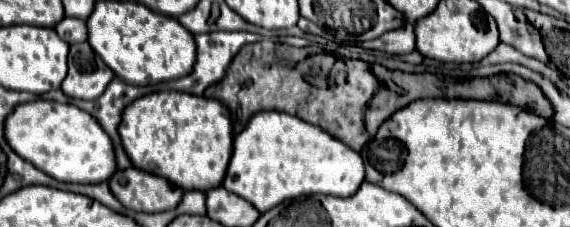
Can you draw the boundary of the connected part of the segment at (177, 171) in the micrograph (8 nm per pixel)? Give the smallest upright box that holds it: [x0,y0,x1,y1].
[119,90,233,192]

